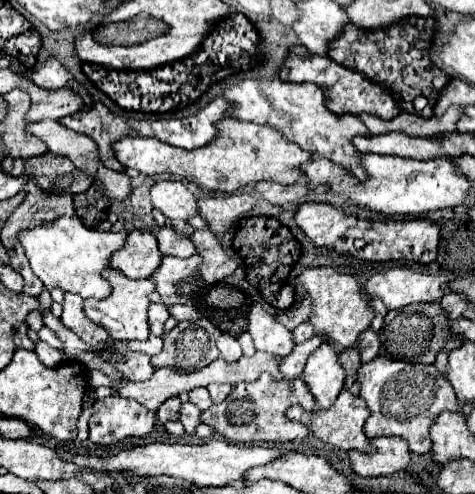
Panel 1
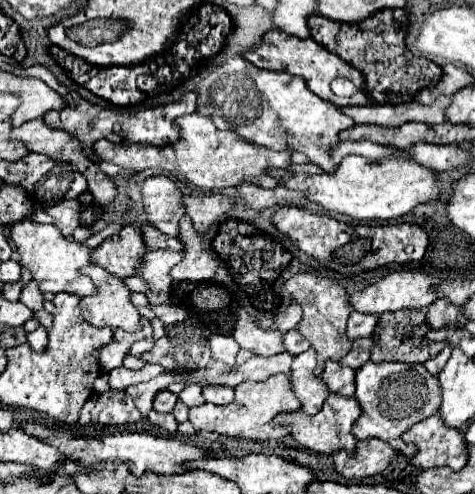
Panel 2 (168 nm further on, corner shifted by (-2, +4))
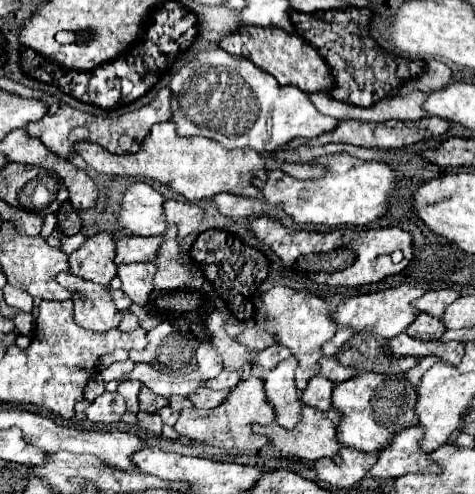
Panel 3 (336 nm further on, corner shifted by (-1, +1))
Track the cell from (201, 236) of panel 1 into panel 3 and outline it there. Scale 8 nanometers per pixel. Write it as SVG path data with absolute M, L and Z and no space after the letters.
M169 224L161 242L161 250L157 250L153 264L157 266L155 270L155 288L157 290L179 290L183 284L189 282L191 272L185 264L179 260L179 244L177 244L177 226Z

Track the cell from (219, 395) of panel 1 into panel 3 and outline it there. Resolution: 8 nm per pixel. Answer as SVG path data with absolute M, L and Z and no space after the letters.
M201 386L197 392L193 392L187 398L193 402L195 408L209 410L209 408L217 408L225 400L225 396L227 396L227 392L217 392L217 390L211 390L211 388Z

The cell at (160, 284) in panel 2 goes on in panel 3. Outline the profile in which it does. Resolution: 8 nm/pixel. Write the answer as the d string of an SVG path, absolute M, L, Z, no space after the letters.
M151 262L121 264L117 270L117 276L121 278L121 290L131 298L133 304L139 306L149 302L149 294L153 290L153 274L155 266Z

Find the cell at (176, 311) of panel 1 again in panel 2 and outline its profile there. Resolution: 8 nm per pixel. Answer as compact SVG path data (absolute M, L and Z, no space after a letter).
M156 305L156 307L152 307L152 309L154 309L156 317L158 317L160 321L164 321L166 325L172 325L172 323L184 321L184 319L188 317L186 309L180 307L180 305Z

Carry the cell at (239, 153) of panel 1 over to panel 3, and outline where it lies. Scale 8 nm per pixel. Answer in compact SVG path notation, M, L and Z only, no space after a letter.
M173 122L155 124L149 138L145 138L139 152L135 154L109 154L101 146L95 146L89 142L77 142L77 146L73 146L73 152L77 152L97 172L111 174L111 176L153 178L169 186L173 192L181 194L189 202L201 200L201 198L213 198L219 192L257 198L259 188L255 184L255 176L259 170L265 168L265 162L259 152L225 150L219 142L201 138L201 136L181 138L175 134Z

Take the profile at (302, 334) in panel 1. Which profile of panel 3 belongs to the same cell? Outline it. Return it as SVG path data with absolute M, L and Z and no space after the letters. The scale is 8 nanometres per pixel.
M273 344L273 346L269 346L269 348L261 350L261 352L257 352L255 358L253 358L253 364L259 366L259 368L263 368L263 370L271 370L271 368L275 368L283 358L289 358L289 356L291 356L291 352L289 352L285 346Z

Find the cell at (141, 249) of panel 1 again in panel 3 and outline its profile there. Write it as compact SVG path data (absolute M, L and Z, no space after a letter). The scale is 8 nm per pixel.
M99 232L95 236L89 236L81 248L69 256L69 272L95 284L107 286L117 274L117 264L113 260L115 240L109 232Z

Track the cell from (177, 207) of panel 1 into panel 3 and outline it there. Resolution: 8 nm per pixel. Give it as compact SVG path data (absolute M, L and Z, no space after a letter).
M147 182L131 184L123 198L117 222L125 234L133 236L153 236L165 234L167 222L163 216L165 198L151 188Z

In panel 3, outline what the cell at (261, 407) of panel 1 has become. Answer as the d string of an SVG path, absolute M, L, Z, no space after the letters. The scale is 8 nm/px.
M249 378L249 380L241 380L231 390L227 400L213 410L197 410L197 408L181 410L181 416L173 428L185 438L205 442L209 446L215 446L215 444L221 446L227 442L229 446L235 446L241 452L255 452L255 450L261 450L269 442L267 438L251 432L251 424L255 424L255 422L257 424L271 424L273 422L273 408L265 400L263 380Z

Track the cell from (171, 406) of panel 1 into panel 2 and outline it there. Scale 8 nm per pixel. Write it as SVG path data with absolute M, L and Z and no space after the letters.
M164 389L154 399L154 411L158 411L158 413L172 413L176 401L178 401L178 395L174 395L168 389Z

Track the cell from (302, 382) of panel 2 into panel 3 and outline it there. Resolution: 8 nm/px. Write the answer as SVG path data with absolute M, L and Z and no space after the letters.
M293 356L281 360L273 370L269 370L267 374L263 374L263 382L265 382L265 396L267 396L267 402L271 404L273 412L275 412L275 422L287 430L291 430L297 420L301 418L301 392L295 388L295 368L297 368L297 360Z

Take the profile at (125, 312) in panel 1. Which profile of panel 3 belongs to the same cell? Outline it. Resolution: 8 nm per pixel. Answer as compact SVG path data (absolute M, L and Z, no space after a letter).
M69 272L57 274L57 282L67 290L75 290L71 300L73 300L73 318L77 326L95 332L105 332L119 326L121 312L113 306L111 294L105 286L77 278Z

